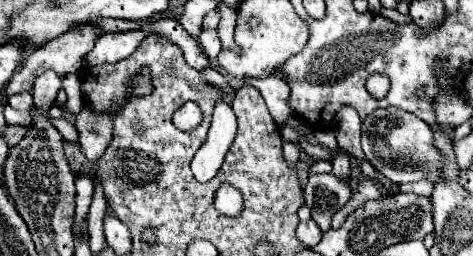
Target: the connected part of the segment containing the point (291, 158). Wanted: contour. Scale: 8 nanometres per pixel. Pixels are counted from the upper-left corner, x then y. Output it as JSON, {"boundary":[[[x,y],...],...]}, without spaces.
{"boundary":[[[284,142],[284,150],[282,150],[282,154],[284,154],[284,160],[286,160],[290,166],[296,166],[298,156],[300,156],[300,150],[298,150],[296,144],[292,144],[292,142]]]}

